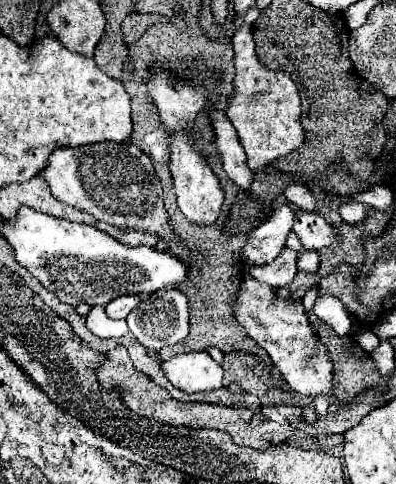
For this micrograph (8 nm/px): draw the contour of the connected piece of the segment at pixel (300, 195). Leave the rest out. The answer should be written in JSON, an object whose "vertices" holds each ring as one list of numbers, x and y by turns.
{"vertices":[[297,184,287,186,285,196,287,196,287,200,289,200,291,204,295,204,295,206,301,208,301,210,309,210,309,212,317,212,317,210,319,210,317,200,313,198,313,194,311,194,305,186,297,186]]}

